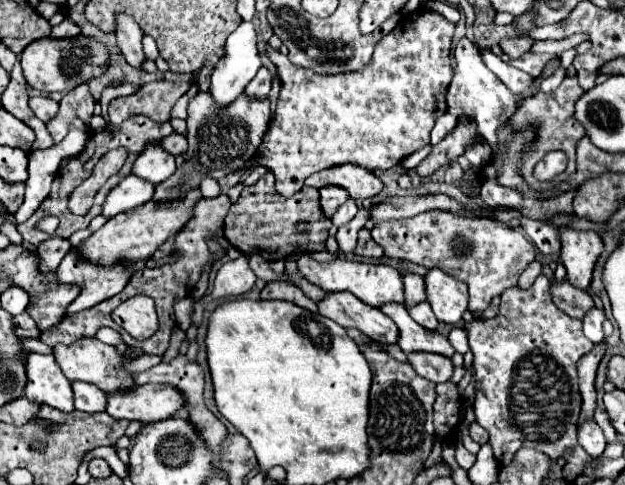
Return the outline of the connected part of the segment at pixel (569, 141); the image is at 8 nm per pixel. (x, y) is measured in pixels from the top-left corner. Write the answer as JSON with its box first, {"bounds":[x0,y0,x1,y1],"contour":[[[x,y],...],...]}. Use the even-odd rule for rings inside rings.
{"bounds":[512,76,586,190],"contour":[[[566,76],[564,82],[562,82],[554,92],[550,92],[550,94],[538,92],[536,96],[526,98],[524,104],[520,106],[520,110],[516,112],[516,116],[512,118],[512,126],[526,126],[526,124],[530,124],[530,126],[534,126],[534,128],[538,130],[538,132],[536,132],[536,142],[534,142],[534,146],[532,146],[534,150],[532,150],[532,148],[528,150],[530,154],[524,156],[526,162],[522,164],[522,174],[524,174],[524,178],[528,180],[528,184],[530,184],[532,188],[536,188],[536,190],[554,188],[554,186],[560,184],[562,180],[570,178],[572,172],[576,172],[576,142],[586,134],[586,130],[582,130],[582,124],[574,122],[574,104],[578,102],[578,98],[580,98],[582,94],[584,94],[584,90],[578,86],[578,78],[576,78],[576,76]],[[552,150],[562,150],[562,152],[566,152],[566,156],[568,156],[568,166],[566,166],[566,170],[564,170],[560,176],[556,176],[554,180],[538,182],[538,180],[534,178],[534,166],[536,166],[548,152],[552,152]]]}

